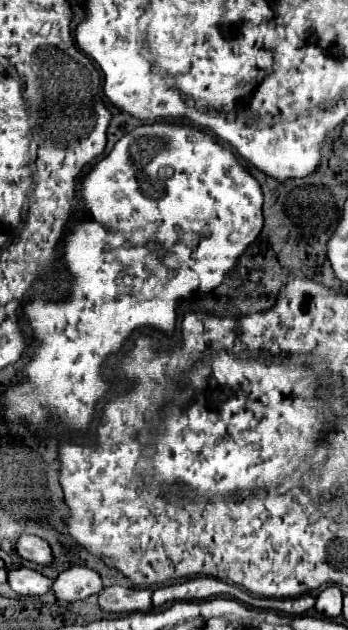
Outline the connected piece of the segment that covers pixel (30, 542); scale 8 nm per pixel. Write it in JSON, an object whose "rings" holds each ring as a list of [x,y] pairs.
{"rings":[[[22,535],[22,537],[18,539],[16,549],[18,549],[18,555],[20,555],[22,559],[34,561],[34,563],[38,563],[38,565],[50,565],[50,563],[54,561],[52,547],[50,547],[44,539],[40,539],[40,537],[36,537],[36,535]]]}

